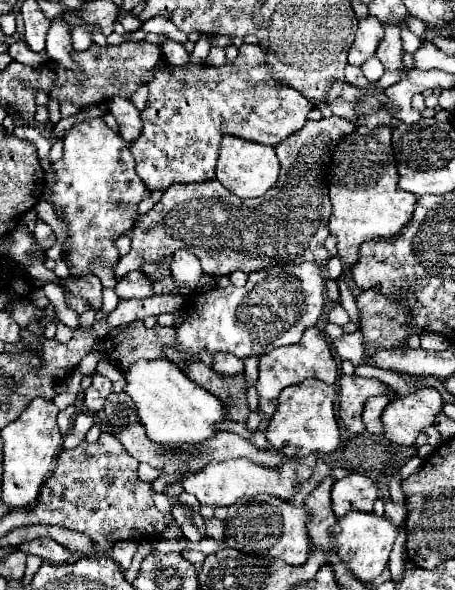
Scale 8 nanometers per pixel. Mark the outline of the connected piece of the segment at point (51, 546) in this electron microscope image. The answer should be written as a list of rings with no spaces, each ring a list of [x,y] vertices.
[[[34,539],[34,541],[26,541],[26,545],[18,545],[18,549],[26,551],[26,553],[34,553],[38,557],[42,557],[48,563],[66,563],[70,561],[72,553],[68,549],[64,549],[62,545],[58,545],[52,539]]]

